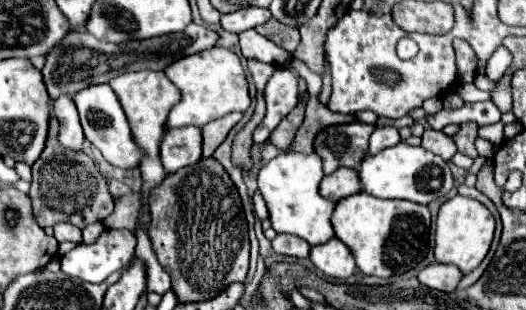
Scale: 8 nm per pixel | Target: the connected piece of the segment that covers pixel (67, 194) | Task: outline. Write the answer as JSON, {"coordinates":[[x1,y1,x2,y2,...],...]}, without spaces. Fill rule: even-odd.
{"coordinates":[[51,116,49,121,48,138,46,148,42,156,32,166,32,208,36,214,36,220,42,228,54,226,58,222,72,222,78,228,86,228,94,222,104,222,112,210,114,202,108,192,108,186,98,172,92,158,88,158,84,152,76,154,74,150,64,150,56,142,56,118]]}

